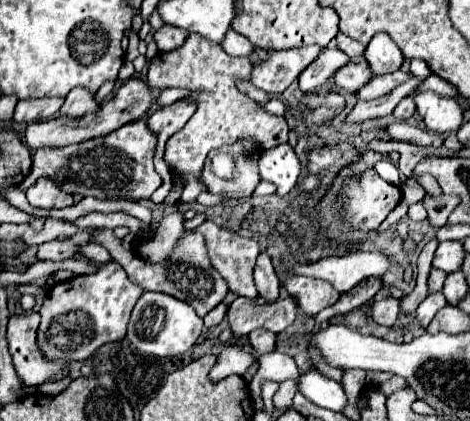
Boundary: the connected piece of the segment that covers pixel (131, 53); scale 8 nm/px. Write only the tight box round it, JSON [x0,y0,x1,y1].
[125,28,140,61]

